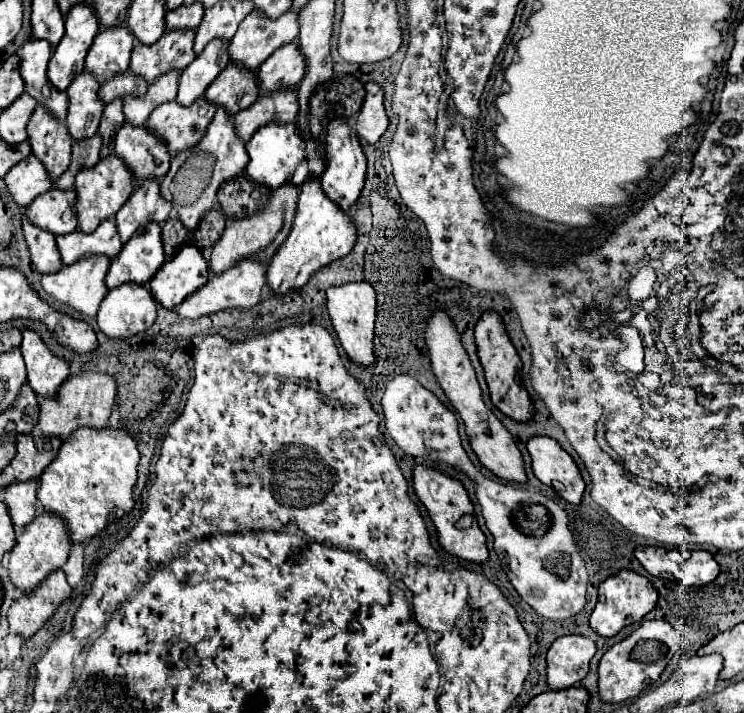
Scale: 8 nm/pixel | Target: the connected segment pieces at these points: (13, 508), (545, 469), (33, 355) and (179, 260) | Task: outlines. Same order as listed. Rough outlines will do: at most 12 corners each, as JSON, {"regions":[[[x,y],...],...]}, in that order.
{"regions":[[[38,478],[12,482],[2,496],[16,528],[36,516]],[[548,436],[526,448],[534,476],[580,504],[584,480],[570,454]],[[26,328],[20,344],[28,382],[54,396],[70,366]],[[184,246],[154,274],[164,308],[208,282],[208,262]]]}

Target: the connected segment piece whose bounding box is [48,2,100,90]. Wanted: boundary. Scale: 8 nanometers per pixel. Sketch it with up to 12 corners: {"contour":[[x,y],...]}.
{"contour":[[86,2],[68,10],[48,66],[58,90],[84,70],[100,24]]}

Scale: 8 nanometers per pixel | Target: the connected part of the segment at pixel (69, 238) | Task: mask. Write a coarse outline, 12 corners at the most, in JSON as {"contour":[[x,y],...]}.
{"contour":[[114,218],[90,234],[56,236],[64,264],[88,254],[114,258],[122,248]]}

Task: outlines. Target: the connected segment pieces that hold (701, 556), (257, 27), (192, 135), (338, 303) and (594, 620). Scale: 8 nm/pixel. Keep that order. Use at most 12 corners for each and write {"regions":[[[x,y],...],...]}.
{"regions":[[[638,546],[652,574],[674,574],[686,586],[716,580],[710,552]],[[252,10],[230,42],[230,58],[256,70],[298,36],[296,12]],[[160,104],[148,130],[176,156],[204,136],[216,106]],[[372,284],[328,288],[330,320],[348,356],[362,366],[376,356]],[[620,570],[598,586],[590,626],[614,636],[656,606],[648,578]]]}

